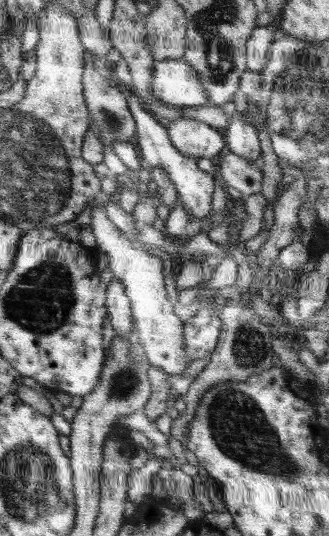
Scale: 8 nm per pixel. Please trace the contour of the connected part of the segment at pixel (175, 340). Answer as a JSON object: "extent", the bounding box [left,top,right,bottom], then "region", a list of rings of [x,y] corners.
{"extent":[90,205,190,375],"region":[[[102,205],[94,206],[90,225],[97,242],[97,248],[109,258],[109,268],[116,280],[122,282],[124,292],[130,301],[131,314],[139,332],[145,357],[151,366],[164,370],[168,375],[183,374],[190,362],[185,357],[184,322],[174,313],[175,306],[168,301],[164,283],[162,259],[146,253],[140,245],[133,245],[125,234],[108,220]]]}

